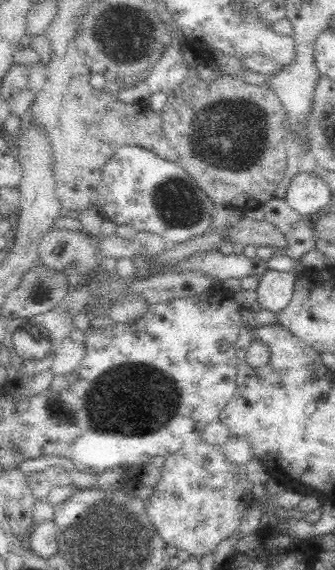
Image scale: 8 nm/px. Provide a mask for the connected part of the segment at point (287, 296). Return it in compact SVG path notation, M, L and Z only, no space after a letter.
M266 270L259 276L255 301L263 309L281 312L289 306L293 298L294 282L291 272Z

